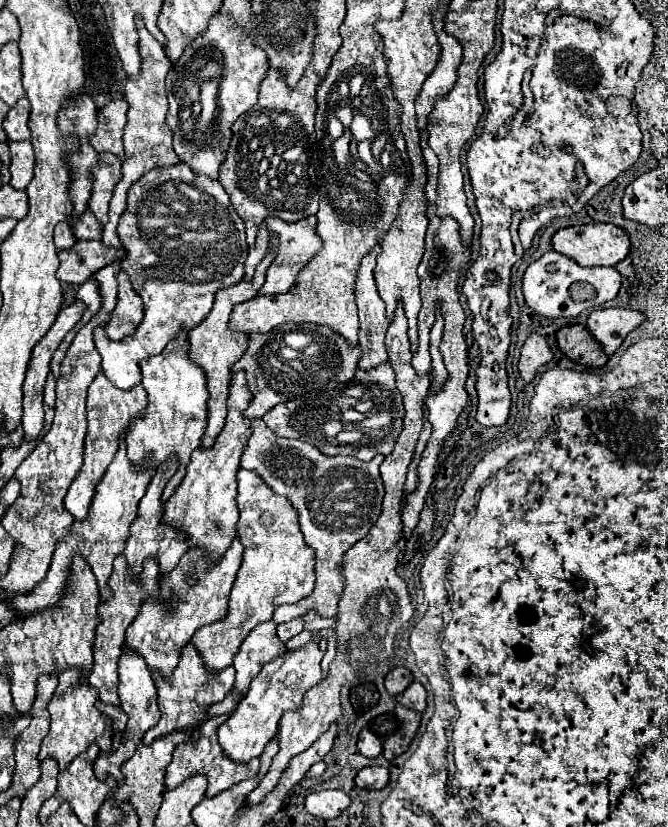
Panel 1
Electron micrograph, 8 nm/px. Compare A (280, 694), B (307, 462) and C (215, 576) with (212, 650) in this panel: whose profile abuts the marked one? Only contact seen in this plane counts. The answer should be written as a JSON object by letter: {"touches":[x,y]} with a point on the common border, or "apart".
{"A":"apart","B":{"touches":[299,528]},"C":{"touches":[229,593]}}

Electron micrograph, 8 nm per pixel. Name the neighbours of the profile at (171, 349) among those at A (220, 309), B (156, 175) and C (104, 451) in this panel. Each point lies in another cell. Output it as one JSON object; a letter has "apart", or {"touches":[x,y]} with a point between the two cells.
{"A":{"touches":[205,384]},"B":{"touches":[159,353]},"C":{"touches":[143,411]}}

